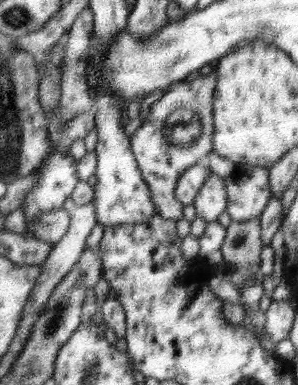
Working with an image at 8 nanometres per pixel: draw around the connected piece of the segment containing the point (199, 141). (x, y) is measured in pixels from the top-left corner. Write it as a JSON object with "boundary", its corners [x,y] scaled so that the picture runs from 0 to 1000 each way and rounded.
{"boundary":[[[721,184],[695,195],[671,195],[651,208],[617,208],[601,216],[574,218],[560,239],[527,257],[487,299],[477,325],[436,356],[436,377],[466,431],[466,444],[487,470],[487,481],[507,496],[507,517],[520,532],[527,558],[554,569],[611,569],[617,532],[587,514],[587,486],[601,460],[648,434],[661,421],[691,416],[695,403],[715,392],[715,268],[721,262],[721,218],[728,195]]]}

